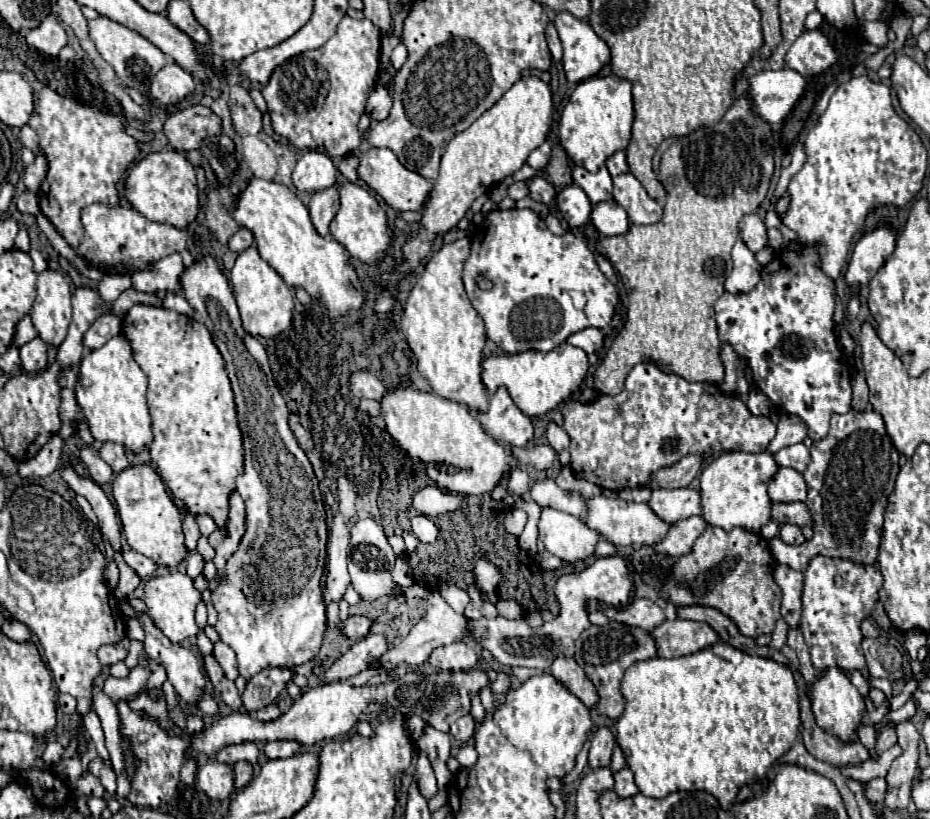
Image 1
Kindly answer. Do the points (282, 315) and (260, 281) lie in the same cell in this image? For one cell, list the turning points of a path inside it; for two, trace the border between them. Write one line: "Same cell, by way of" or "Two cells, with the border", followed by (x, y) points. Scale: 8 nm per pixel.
Same cell, by way of (264, 301)

